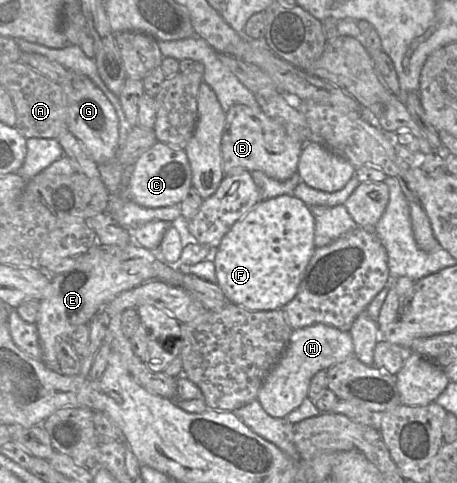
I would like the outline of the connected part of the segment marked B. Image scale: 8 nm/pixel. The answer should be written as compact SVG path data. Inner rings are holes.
M235 104L227 112L221 139L222 171L225 175L243 171L261 171L267 176L284 181L297 172L304 145L293 141L277 120L268 117L258 105L249 107Z

